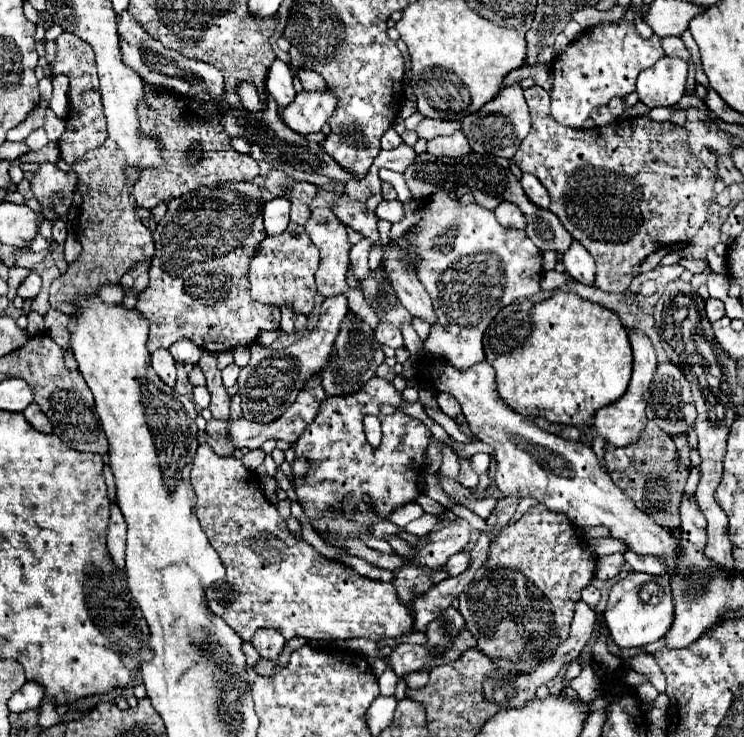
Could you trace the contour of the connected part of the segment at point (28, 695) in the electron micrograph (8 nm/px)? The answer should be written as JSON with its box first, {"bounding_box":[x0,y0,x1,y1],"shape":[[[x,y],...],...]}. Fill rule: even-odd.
{"bounding_box":[8,683,44,713],"shape":[[[24,683],[10,699],[8,709],[12,713],[22,713],[28,709],[36,709],[44,697],[44,689],[38,683]]]}

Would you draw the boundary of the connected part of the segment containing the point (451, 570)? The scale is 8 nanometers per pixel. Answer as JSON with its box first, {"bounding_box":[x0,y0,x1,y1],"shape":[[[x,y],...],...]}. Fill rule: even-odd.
{"bounding_box":[446,553,470,575],"shape":[[[456,553],[448,559],[446,563],[446,571],[448,575],[460,575],[464,569],[468,569],[468,563],[470,563],[470,555],[468,553]]]}

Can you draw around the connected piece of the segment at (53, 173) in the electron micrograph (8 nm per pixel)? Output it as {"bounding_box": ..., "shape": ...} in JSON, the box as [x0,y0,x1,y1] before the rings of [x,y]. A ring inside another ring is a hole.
{"bounding_box":[30,163,78,243],"shape":[[[42,163],[40,171],[30,181],[30,189],[34,193],[34,199],[56,213],[56,219],[52,223],[52,235],[56,243],[64,243],[66,239],[66,213],[72,205],[72,193],[76,189],[78,177],[74,173],[64,173],[52,163]]]}

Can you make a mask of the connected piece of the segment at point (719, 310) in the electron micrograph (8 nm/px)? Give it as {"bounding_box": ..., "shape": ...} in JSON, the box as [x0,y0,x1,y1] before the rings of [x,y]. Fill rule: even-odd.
{"bounding_box":[704,299,724,321],"shape":[[[706,299],[706,307],[704,307],[704,315],[710,321],[718,321],[724,317],[724,303],[720,299]]]}

